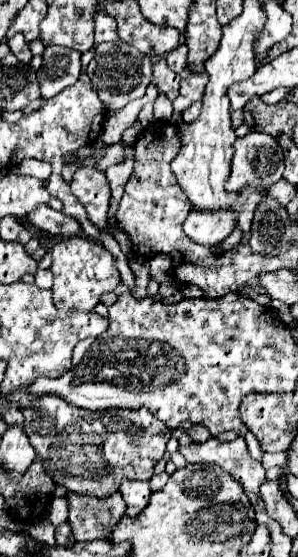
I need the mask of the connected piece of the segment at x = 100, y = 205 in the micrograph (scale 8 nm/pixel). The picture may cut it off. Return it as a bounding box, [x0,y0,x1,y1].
[71,167,111,227]

